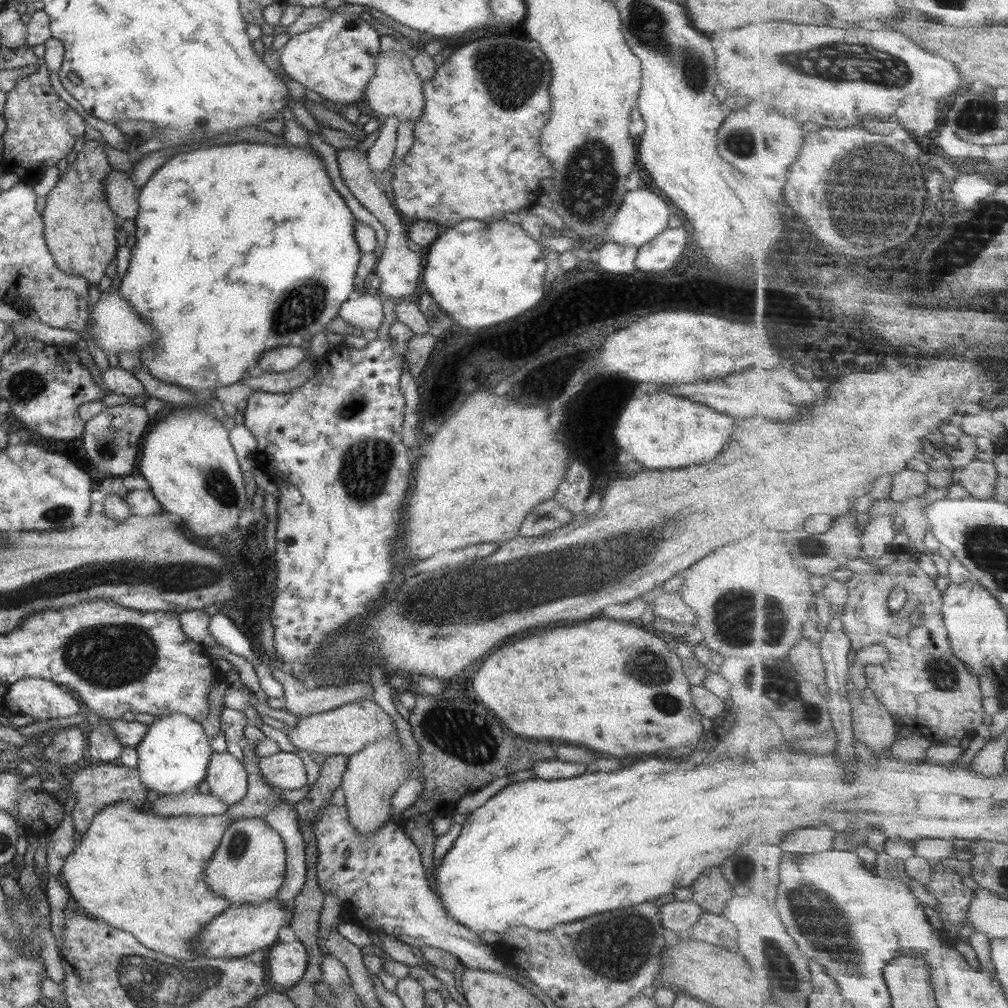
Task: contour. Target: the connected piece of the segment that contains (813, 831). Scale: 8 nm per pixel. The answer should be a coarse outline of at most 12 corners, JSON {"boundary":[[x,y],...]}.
{"boundary":[[829,825],[784,834],[781,848],[810,855],[834,850]]}

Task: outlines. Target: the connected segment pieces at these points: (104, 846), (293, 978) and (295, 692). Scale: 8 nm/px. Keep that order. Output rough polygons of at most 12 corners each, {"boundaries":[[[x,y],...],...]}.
{"boundaries":[[[242,749],[245,798],[216,816],[95,812],[59,874],[91,918],[195,958],[229,906],[202,868],[281,796]],[[298,941],[269,948],[271,987],[284,991],[304,975]],[[269,666],[283,687],[283,709],[293,717],[327,712],[366,699],[372,688],[356,682],[337,688],[295,681]]]}

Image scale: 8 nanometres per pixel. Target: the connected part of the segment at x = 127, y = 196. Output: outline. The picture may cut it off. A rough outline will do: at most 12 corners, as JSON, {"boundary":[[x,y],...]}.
{"boundary":[[123,172],[103,180],[107,207],[123,220],[138,212],[138,192]]}

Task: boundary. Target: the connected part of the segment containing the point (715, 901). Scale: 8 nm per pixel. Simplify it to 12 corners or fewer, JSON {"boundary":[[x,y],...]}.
{"boundary":[[704,868],[689,886],[691,901],[719,914],[735,889],[719,868]]}

